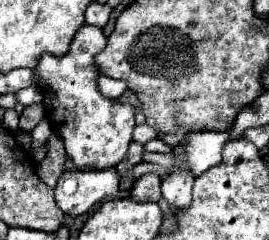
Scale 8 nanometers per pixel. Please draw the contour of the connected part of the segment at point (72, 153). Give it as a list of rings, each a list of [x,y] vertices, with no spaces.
[[[84,23],[76,31],[74,41],[70,43],[70,51],[62,59],[46,53],[36,67],[40,79],[54,89],[50,119],[56,133],[64,139],[66,155],[76,167],[91,167],[96,171],[115,167],[126,157],[134,129],[134,107],[106,99],[98,93],[96,77],[100,71],[94,67],[94,55],[104,47],[106,37],[102,29]]]

